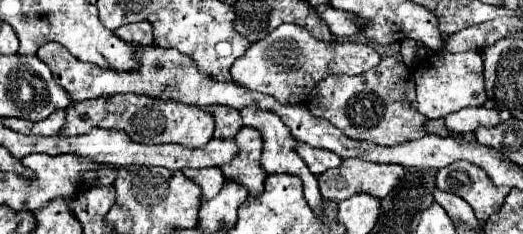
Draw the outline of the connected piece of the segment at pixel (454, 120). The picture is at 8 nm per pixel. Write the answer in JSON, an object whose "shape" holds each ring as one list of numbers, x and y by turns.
{"shape":[[464,108,458,110,456,114,450,114,444,118,448,122,450,130,456,130,456,134,470,134,480,126,494,128,500,124,500,114,496,108]]}

